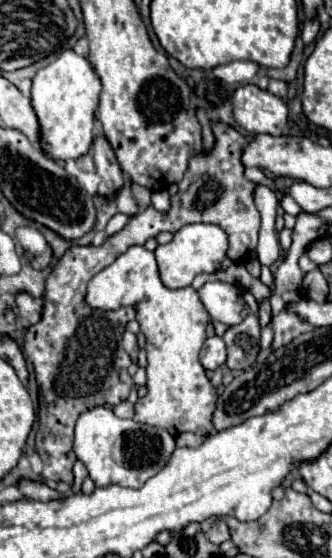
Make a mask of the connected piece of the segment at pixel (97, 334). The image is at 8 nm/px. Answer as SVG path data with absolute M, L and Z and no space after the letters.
M212 122L212 130L216 136L216 146L210 154L198 154L190 160L190 166L184 174L184 178L178 184L178 194L172 196L172 208L168 212L158 212L152 206L148 206L144 212L132 216L128 224L110 236L102 246L72 246L68 252L58 260L58 264L52 268L50 276L46 278L46 294L44 294L44 310L40 322L32 324L24 334L24 354L32 362L36 372L36 382L40 384L42 398L46 402L48 420L42 430L36 434L36 452L42 458L42 478L44 480L56 480L56 482L74 482L72 466L76 462L76 454L72 452L72 440L74 440L74 424L78 416L86 410L92 410L102 404L120 404L128 398L134 382L128 374L128 366L132 364L130 356L122 348L122 334L128 324L128 320L134 320L136 310L134 308L120 308L114 312L100 312L96 308L90 308L86 304L86 298L82 296L82 286L88 284L88 280L104 270L108 264L112 264L122 252L126 252L134 244L144 244L148 238L158 236L160 232L178 232L182 226L194 224L194 222L206 222L216 224L224 228L228 234L228 258L234 262L246 262L250 258L256 258L256 244L258 244L258 230L260 230L260 214L254 206L254 188L256 184L244 178L244 166L240 162L240 154L246 146L246 138L236 132L232 126L224 122Z

